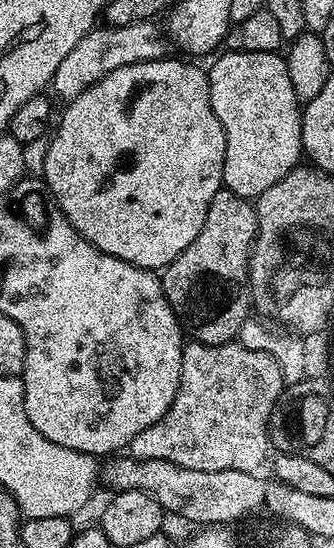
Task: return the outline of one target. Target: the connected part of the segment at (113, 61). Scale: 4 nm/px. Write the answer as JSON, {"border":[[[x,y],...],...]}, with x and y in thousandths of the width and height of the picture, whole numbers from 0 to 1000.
{"border":[[[416,36],[389,47],[278,51],[246,69],[246,77],[234,77],[234,84],[222,84],[222,91],[210,91],[210,99],[198,99],[198,106],[186,106],[174,128],[162,128],[162,142],[150,155],[153,166],[168,166],[183,175],[183,184],[201,186],[234,179],[234,172],[281,157],[281,150],[317,142],[329,128],[353,128],[365,120],[389,120],[440,109],[494,108],[500,95],[491,93],[500,91],[503,80],[491,75],[494,60],[485,51],[485,60],[479,60],[473,46],[476,42],[452,36]]]}

